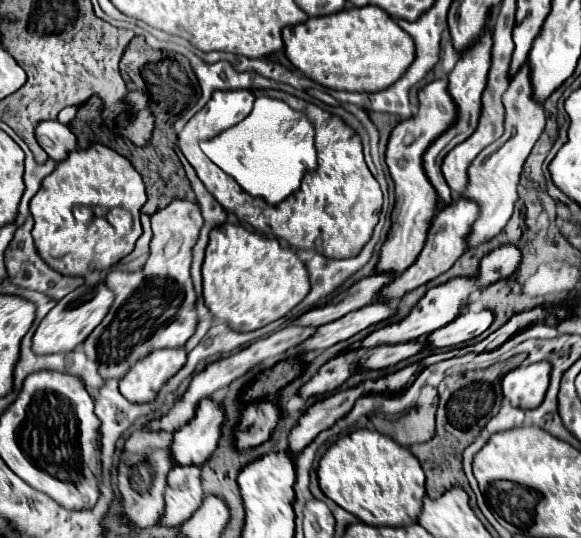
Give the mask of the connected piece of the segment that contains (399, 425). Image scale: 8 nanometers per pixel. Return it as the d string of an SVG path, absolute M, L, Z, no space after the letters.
M424 385L416 405L410 411L406 411L400 419L388 421L384 417L372 415L370 421L374 423L376 431L380 431L382 435L390 435L402 447L410 447L414 443L424 443L432 439L436 407L438 407L436 387Z

